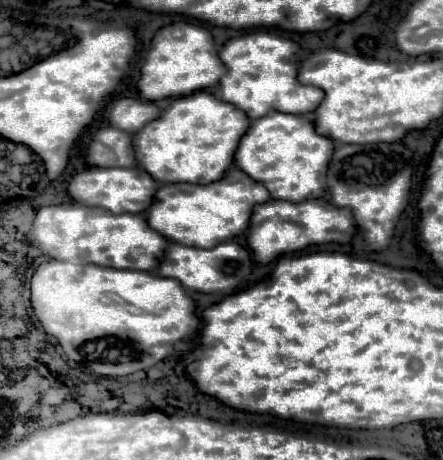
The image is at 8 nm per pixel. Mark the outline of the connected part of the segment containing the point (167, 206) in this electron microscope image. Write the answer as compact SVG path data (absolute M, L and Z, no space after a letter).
M231 167L221 181L209 185L193 185L193 183L167 183L157 191L157 201L147 211L147 221L161 235L169 237L175 243L197 245L197 247L213 247L223 241L229 241L249 227L249 217L255 205L269 201L271 195L265 183L251 179L243 169Z

